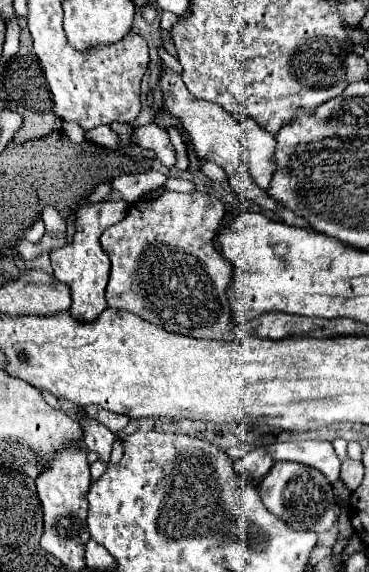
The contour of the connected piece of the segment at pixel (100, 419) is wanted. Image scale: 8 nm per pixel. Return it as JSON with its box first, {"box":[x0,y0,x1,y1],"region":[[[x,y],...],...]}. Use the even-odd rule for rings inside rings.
{"box":[85,405,129,433],"region":[[[95,405],[87,407],[85,411],[87,411],[87,415],[89,415],[93,421],[97,421],[97,423],[105,425],[105,427],[107,427],[107,429],[111,429],[113,433],[121,431],[121,429],[129,423],[129,417],[127,417],[127,415],[115,415],[115,413],[111,413],[111,411],[105,411],[105,409],[95,407]]]}

